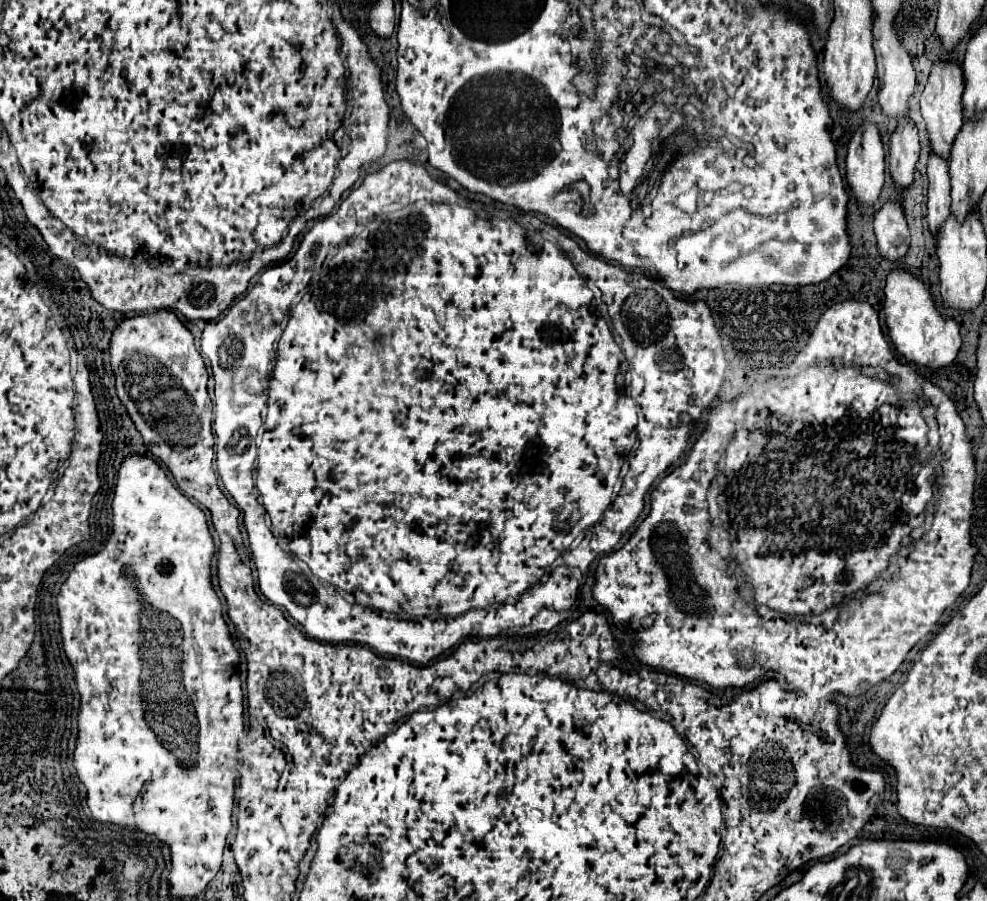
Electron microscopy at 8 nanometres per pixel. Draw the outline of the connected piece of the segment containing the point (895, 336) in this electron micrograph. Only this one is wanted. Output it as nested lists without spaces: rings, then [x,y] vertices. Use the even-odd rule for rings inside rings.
[[[891,271],[885,285],[885,321],[889,327],[889,337],[897,353],[907,361],[915,363],[921,369],[943,369],[951,365],[961,347],[959,325],[953,319],[943,319],[935,307],[935,301],[929,289],[917,281],[907,271]]]

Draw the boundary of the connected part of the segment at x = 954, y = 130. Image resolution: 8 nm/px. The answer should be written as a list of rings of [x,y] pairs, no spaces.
[[[937,63],[929,75],[925,91],[921,93],[921,115],[927,123],[931,151],[941,159],[949,159],[953,141],[963,127],[961,119],[961,67],[955,63]]]

